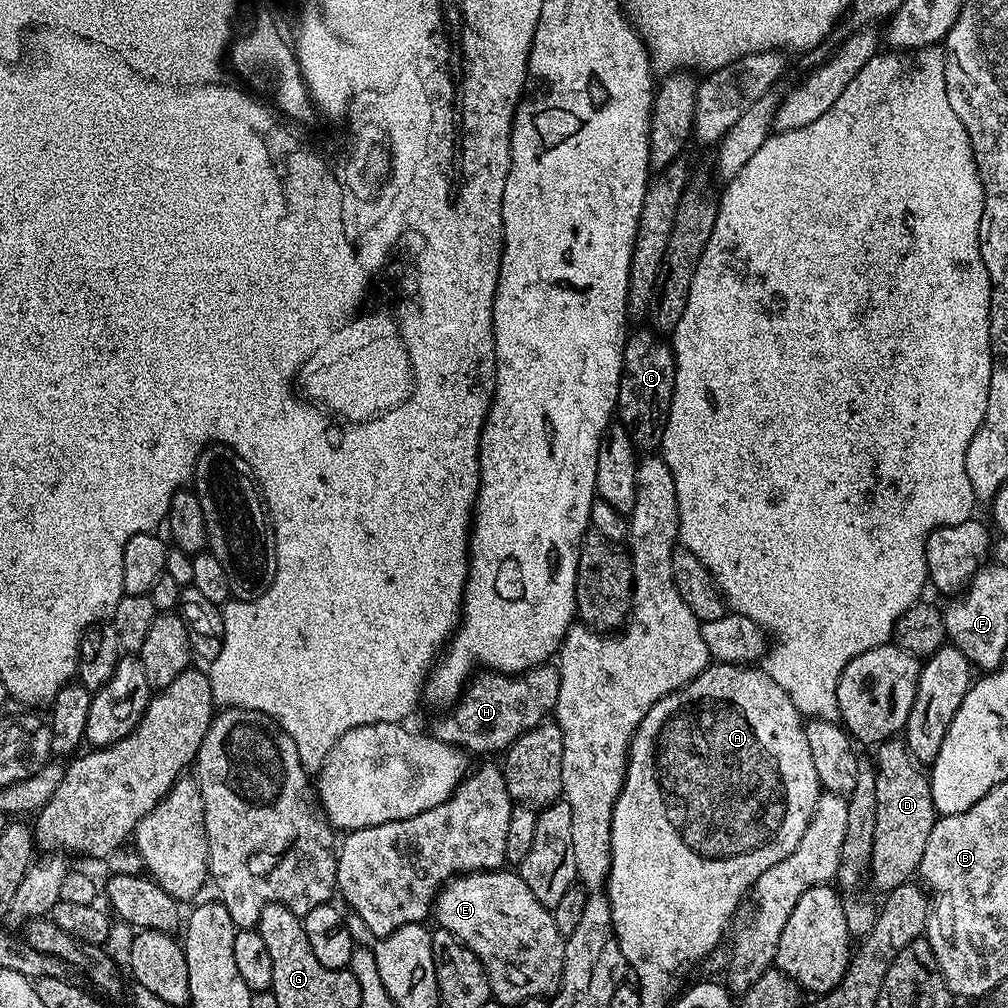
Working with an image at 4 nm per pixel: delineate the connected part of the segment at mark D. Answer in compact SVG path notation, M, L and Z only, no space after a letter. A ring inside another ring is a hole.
M887 739L875 752L878 826L874 826L870 880L883 890L891 890L909 883L917 875L922 854L926 854L926 841L930 839L930 830L934 830L938 813L934 806L929 773L922 761L914 758L903 739Z

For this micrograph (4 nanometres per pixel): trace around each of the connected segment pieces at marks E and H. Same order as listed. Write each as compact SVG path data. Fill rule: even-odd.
M493 870L490 872L465 872L453 876L436 893L434 914L436 924L450 934L454 934L482 962L488 979L492 982L494 998L502 1006L517 1006L531 996L551 997L557 993L565 967L565 937L558 930L555 915L530 894L530 886L520 876L519 871ZM528 916L548 916L545 920L531 920Z
M555 663L539 664L537 668L530 668L520 674L507 672L481 671L469 679L465 689L460 693L460 699L455 701L447 709L445 716L440 716L433 726L432 732L437 741L449 746L455 746L465 753L471 752L497 752L503 753L530 728L538 728L553 715L558 702L558 690L560 689L560 673Z

